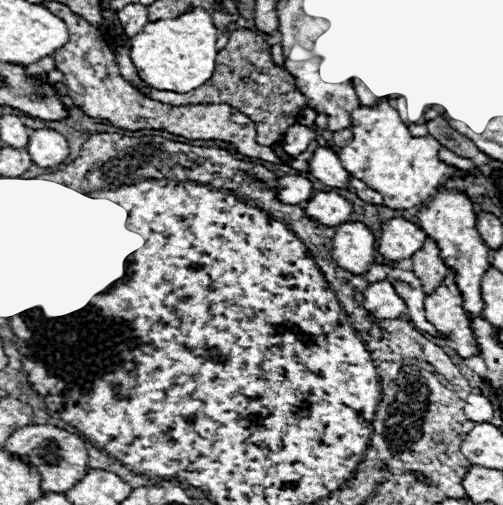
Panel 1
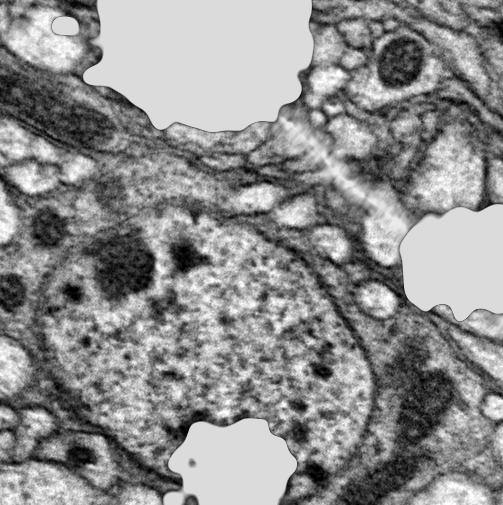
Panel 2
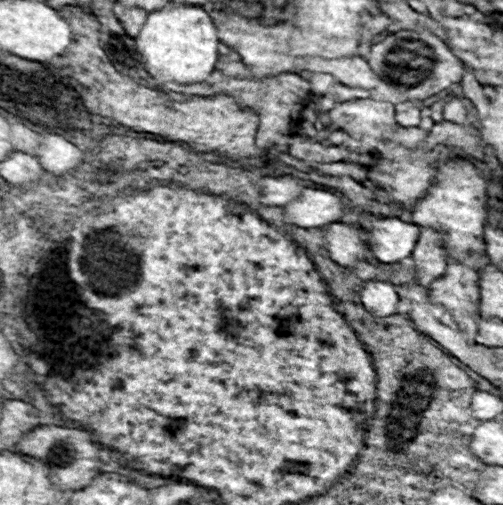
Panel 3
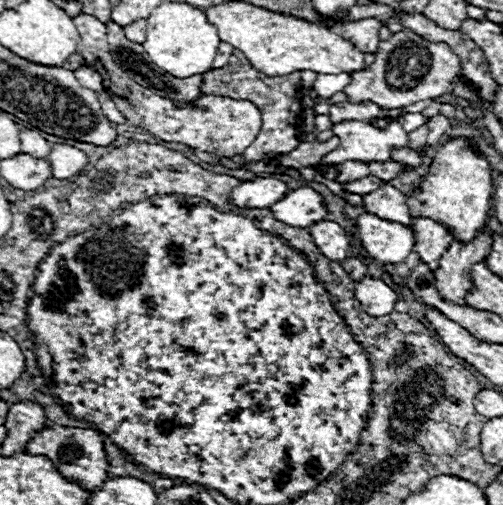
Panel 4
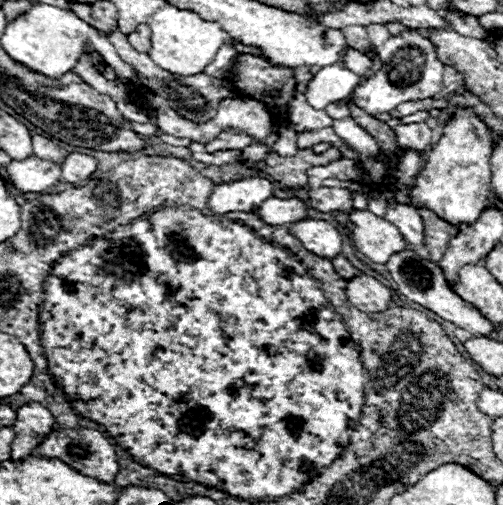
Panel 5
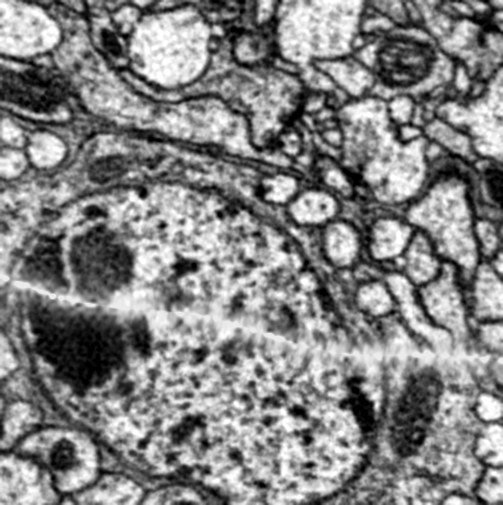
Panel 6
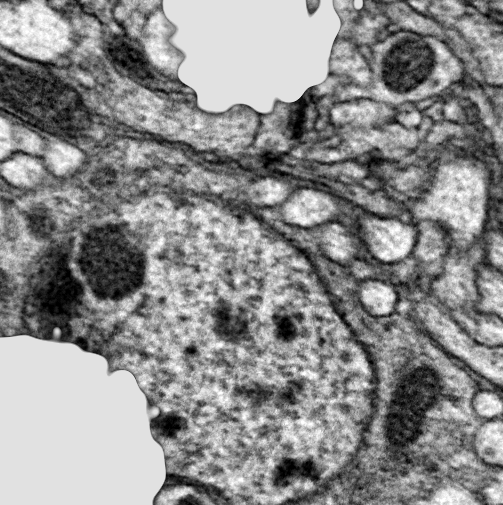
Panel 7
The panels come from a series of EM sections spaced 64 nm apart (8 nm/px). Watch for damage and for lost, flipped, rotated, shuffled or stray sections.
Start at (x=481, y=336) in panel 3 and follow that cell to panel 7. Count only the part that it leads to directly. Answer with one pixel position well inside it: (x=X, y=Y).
(x=491, y=331)

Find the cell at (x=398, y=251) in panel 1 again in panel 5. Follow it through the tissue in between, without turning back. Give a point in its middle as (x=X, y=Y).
(x=377, y=239)

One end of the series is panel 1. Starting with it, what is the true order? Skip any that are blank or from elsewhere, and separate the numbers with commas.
1, 6, 3, 7, 4, 2, 5

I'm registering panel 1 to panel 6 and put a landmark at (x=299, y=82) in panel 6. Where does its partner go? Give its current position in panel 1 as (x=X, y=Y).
(x=306, y=83)

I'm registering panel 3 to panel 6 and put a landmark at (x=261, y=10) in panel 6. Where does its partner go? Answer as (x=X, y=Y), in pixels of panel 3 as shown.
(x=268, y=11)

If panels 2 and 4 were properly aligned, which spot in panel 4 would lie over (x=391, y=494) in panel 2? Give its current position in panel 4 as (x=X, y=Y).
(x=385, y=490)

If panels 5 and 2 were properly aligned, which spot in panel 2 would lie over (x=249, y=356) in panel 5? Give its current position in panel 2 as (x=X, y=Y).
(x=255, y=360)

